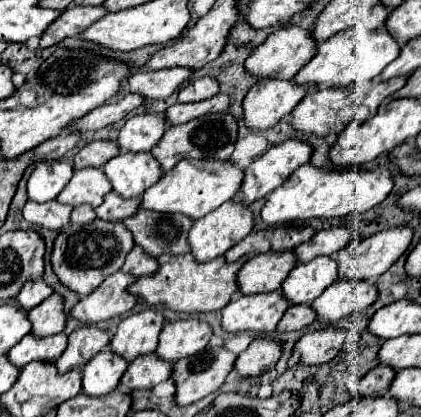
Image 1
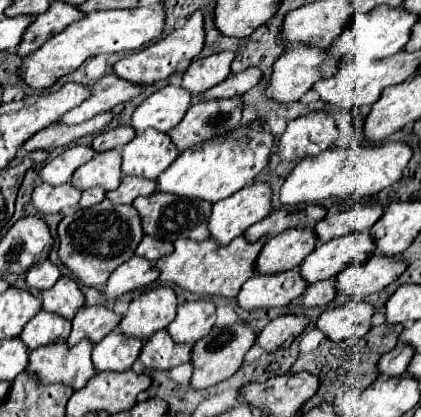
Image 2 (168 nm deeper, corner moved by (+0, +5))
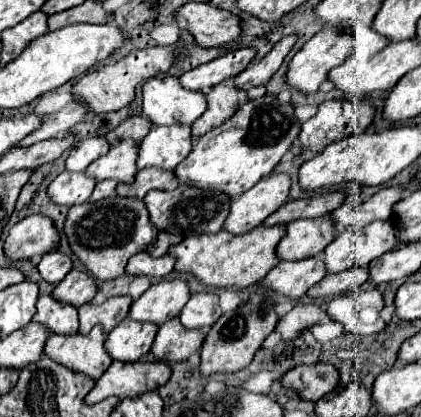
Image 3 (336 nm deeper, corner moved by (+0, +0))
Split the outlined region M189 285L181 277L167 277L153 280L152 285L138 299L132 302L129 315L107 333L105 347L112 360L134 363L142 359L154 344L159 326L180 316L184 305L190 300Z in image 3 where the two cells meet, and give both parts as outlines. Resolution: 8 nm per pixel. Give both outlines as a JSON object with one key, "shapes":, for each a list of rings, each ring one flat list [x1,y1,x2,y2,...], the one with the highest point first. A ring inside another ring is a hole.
{"shapes":[[[182,276,153,280,148,290,132,302,127,317,139,323,162,326,166,321,180,316,191,297,188,286]],[[126,316,107,333,107,354,119,362,138,362,151,350,158,328,154,323,139,323]]]}

